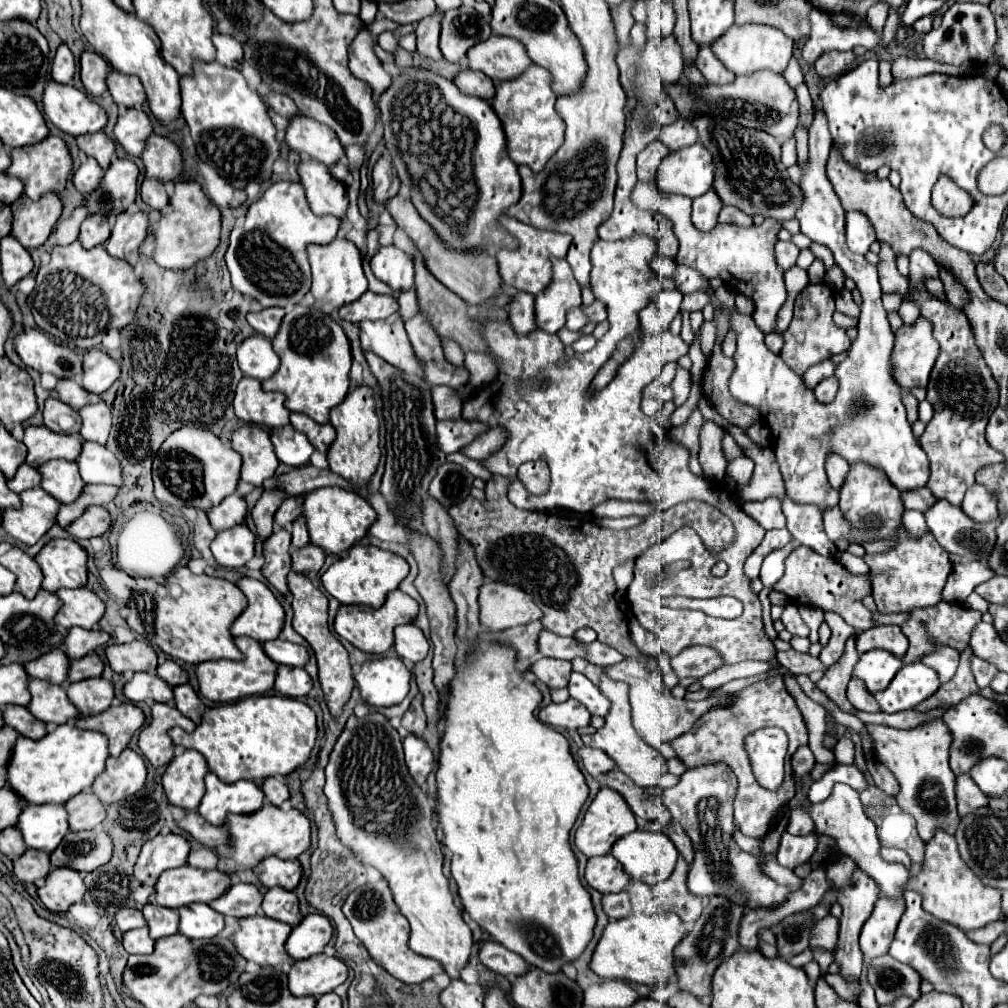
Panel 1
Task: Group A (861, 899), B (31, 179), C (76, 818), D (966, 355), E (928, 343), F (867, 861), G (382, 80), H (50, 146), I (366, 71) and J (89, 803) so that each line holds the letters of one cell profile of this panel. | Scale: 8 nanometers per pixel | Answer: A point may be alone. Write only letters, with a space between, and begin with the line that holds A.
A
B H
C J
D
E
F
G I

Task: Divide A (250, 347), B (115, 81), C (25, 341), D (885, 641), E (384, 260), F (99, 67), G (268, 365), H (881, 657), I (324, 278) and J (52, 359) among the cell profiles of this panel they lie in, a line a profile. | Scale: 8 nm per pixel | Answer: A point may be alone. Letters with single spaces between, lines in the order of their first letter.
A G
B
C J
D
E
F
H
I

